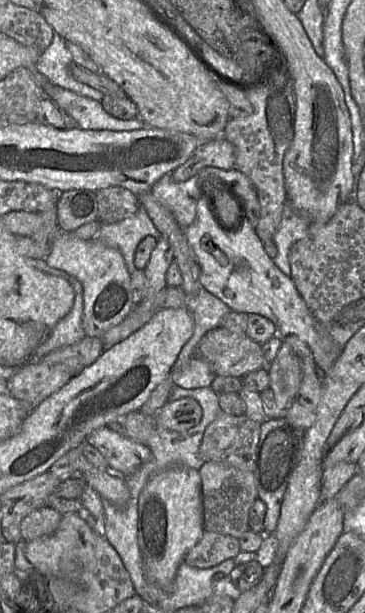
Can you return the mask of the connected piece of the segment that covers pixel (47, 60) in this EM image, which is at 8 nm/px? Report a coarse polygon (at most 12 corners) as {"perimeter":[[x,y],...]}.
{"perimeter":[[54,31],[36,63],[54,85],[101,101],[102,92],[75,80],[73,58]]}

